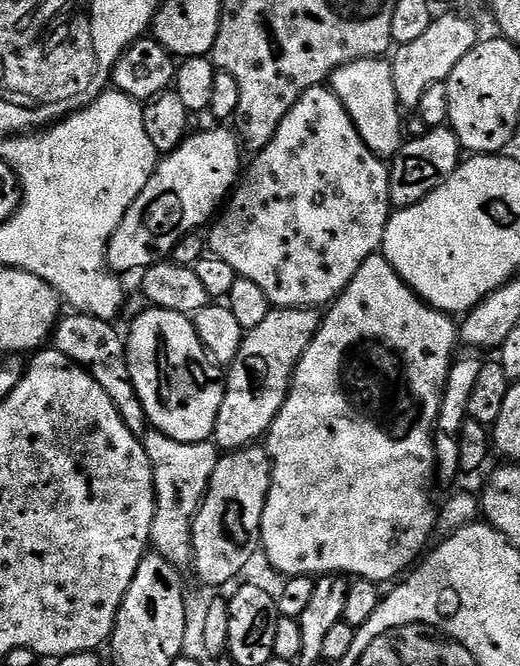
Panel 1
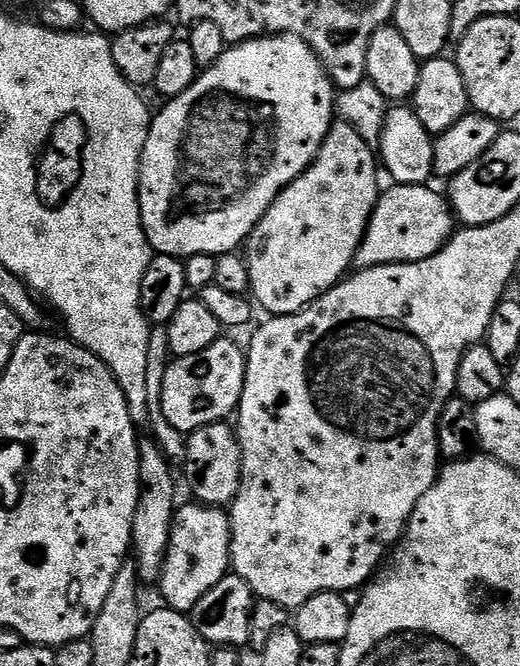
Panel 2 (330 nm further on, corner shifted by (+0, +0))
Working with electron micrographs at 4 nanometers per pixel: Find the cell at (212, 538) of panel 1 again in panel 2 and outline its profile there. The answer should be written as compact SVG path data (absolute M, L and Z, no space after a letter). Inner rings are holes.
M181 503L172 518L172 533L168 539L168 557L160 574L158 589L164 595L163 603L175 612L191 613L192 607L210 589L218 586L223 576L229 575L232 558L232 522L224 508L207 504Z

